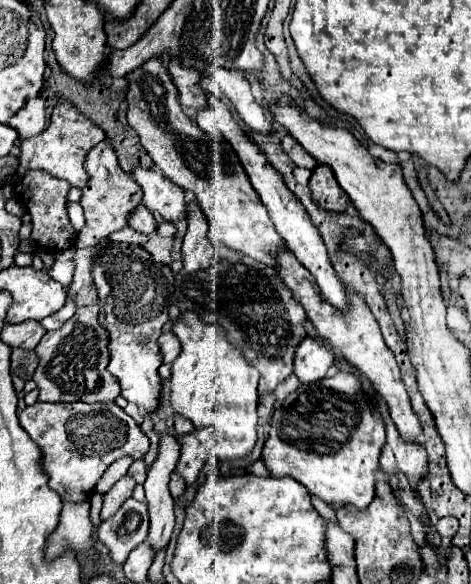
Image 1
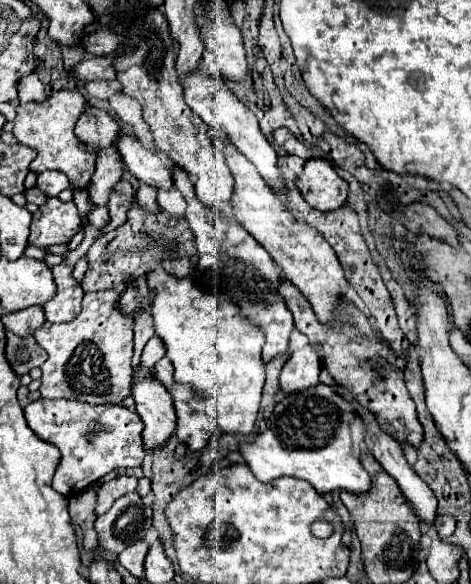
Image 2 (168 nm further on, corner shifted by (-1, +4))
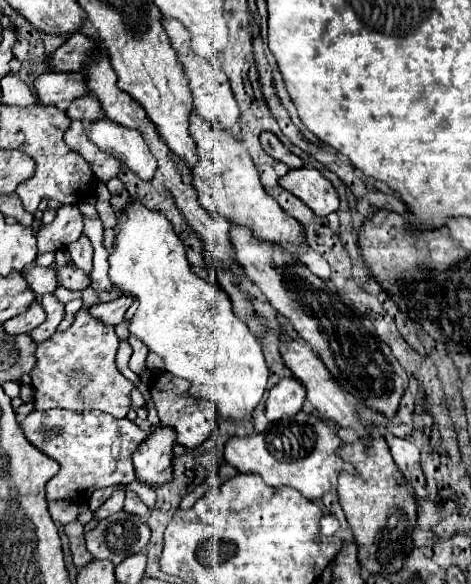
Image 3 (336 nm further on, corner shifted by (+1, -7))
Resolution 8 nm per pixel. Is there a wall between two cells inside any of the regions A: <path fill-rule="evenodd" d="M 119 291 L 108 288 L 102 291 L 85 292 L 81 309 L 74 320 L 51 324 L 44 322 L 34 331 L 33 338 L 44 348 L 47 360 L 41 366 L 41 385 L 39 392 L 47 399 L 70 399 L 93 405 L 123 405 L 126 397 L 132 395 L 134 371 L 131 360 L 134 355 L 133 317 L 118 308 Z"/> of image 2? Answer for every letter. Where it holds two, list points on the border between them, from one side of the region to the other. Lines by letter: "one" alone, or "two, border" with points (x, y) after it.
A: one

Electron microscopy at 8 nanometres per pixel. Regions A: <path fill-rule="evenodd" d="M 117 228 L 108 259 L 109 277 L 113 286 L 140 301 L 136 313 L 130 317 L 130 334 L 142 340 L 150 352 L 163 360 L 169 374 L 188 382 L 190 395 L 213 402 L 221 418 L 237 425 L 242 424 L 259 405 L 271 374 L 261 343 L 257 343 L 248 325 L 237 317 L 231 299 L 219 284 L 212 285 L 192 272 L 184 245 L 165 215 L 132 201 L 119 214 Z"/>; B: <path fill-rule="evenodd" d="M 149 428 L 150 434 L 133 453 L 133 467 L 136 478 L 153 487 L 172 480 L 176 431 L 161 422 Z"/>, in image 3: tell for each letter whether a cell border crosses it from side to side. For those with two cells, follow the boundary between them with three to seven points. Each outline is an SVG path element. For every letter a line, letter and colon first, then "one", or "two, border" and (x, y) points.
A: one
B: one

